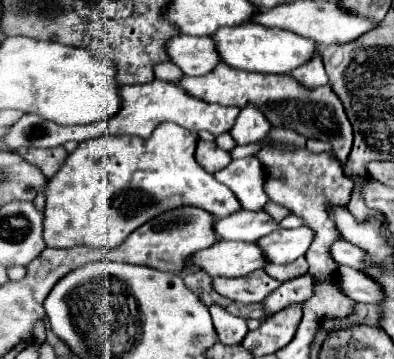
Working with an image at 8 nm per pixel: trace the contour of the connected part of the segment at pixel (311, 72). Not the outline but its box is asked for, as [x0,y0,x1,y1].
[290,56,328,88]

